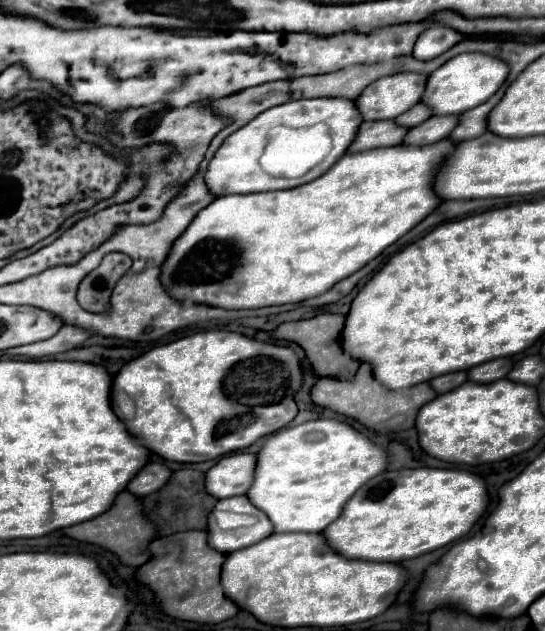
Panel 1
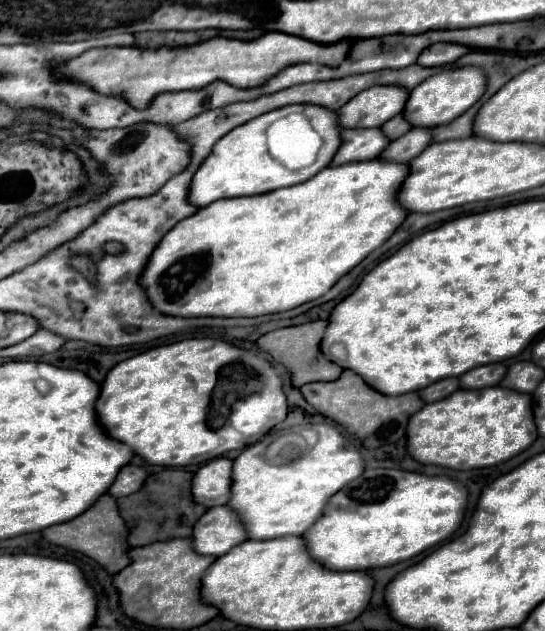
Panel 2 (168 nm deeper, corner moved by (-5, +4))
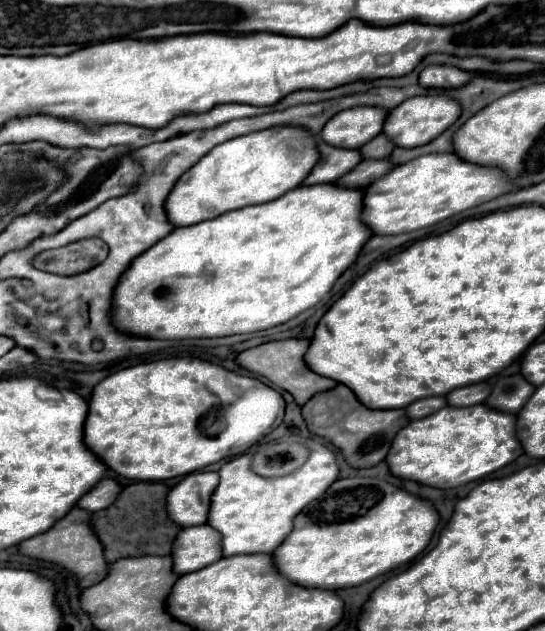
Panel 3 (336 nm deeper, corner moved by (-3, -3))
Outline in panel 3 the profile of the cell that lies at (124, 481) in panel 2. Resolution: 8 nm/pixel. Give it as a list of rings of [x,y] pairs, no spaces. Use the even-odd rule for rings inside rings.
[[[103,479],[87,495],[83,495],[77,505],[95,513],[109,507],[109,503],[113,503],[113,499],[117,499],[119,493],[121,493],[121,485],[115,479]]]

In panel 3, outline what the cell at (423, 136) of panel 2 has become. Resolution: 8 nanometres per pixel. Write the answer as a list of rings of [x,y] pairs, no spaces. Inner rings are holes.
[[[365,159],[337,183],[343,187],[367,187],[367,183],[373,183],[373,179],[381,179],[381,175],[385,175],[385,171],[391,171],[393,167],[395,163],[389,159]]]

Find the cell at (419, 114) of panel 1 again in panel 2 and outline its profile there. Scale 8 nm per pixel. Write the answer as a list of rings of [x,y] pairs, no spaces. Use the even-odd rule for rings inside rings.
[[[399,114],[399,116],[395,116],[395,118],[391,118],[387,124],[383,124],[383,134],[389,138],[389,140],[397,140],[399,136],[403,136],[403,134],[407,134],[407,130],[409,130],[411,126],[405,122],[405,118]]]

